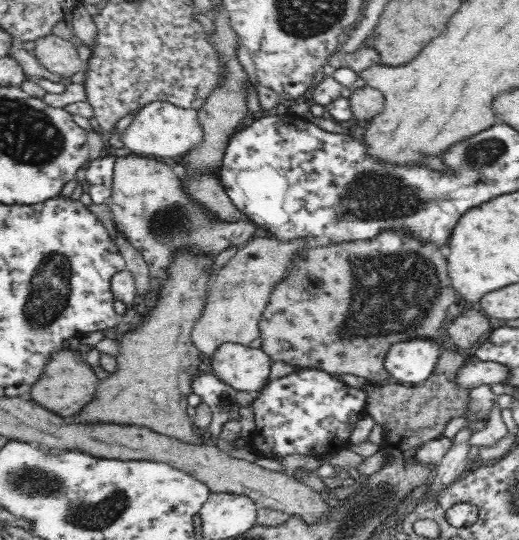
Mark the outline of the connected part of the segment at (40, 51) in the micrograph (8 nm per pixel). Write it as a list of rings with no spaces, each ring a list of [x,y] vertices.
[[[56,35],[37,39],[32,53],[48,71],[64,78],[70,78],[82,69],[82,61],[74,45]]]

